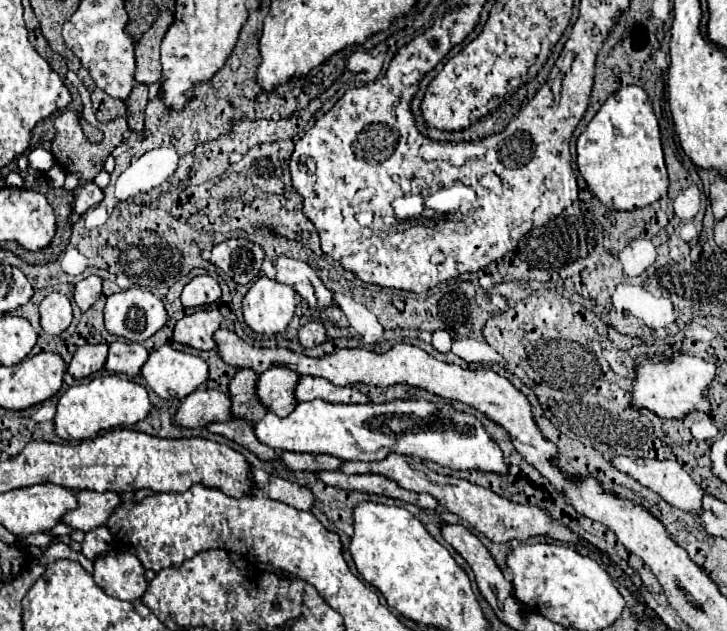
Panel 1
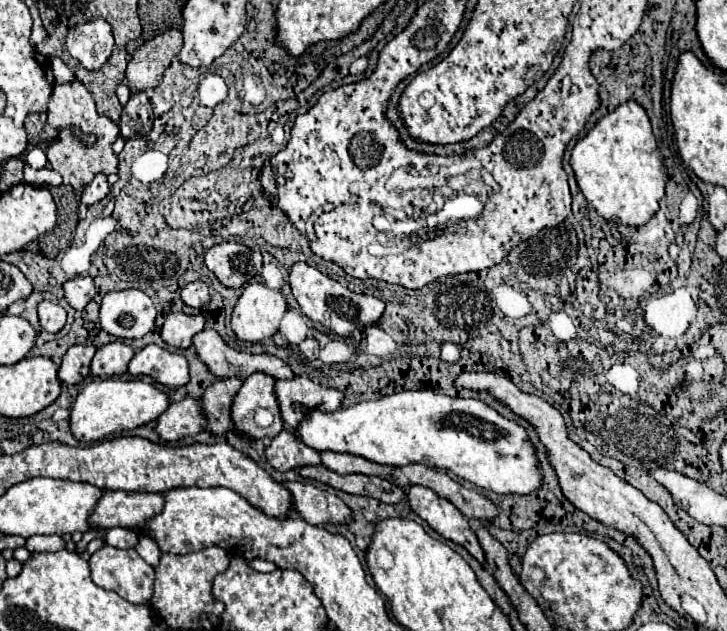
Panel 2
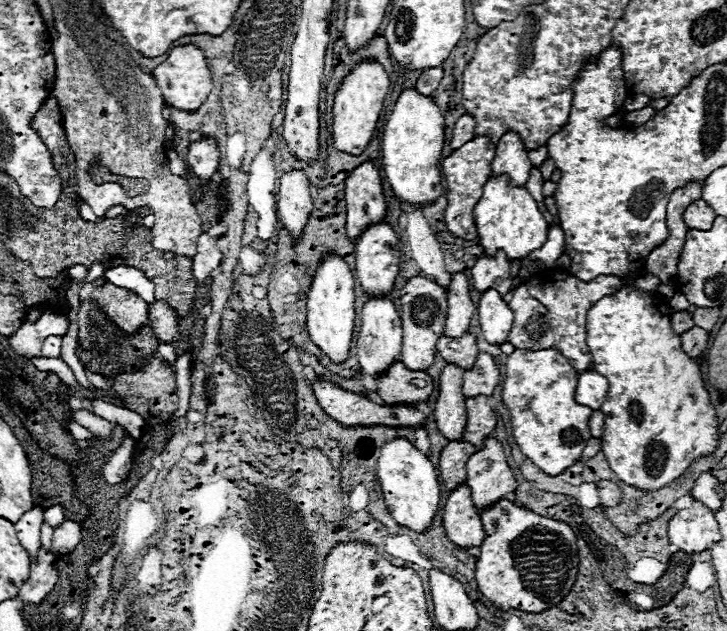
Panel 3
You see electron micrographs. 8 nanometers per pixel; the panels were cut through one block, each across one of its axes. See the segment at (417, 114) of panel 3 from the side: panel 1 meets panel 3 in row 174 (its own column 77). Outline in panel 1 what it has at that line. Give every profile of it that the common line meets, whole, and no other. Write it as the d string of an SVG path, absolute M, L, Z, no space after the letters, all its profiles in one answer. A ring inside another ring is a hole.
M120 374L96 376L94 380L84 380L78 386L68 388L60 396L58 412L54 418L56 434L68 442L96 438L104 430L112 430L118 426L132 426L144 420L150 414L150 410L152 410L152 404L148 400L148 392L144 386Z

